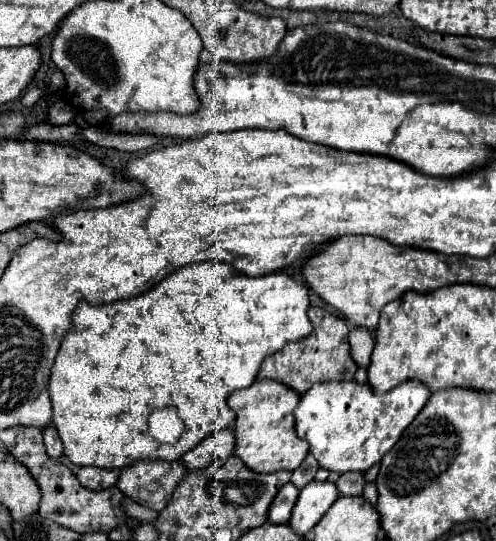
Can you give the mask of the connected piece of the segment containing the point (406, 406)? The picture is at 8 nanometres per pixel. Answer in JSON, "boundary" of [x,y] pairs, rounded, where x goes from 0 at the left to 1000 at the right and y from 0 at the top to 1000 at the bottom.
{"boundary":[[[825,702],[808,713],[796,713],[792,721],[776,728],[756,728],[744,710],[724,706],[647,706],[639,713],[627,713],[603,739],[603,750],[595,754],[595,795],[599,806],[623,817],[623,835],[643,854],[643,865],[655,865],[663,872],[696,876],[696,872],[736,872],[752,858],[768,854],[768,847],[780,839],[784,828],[796,824],[796,817],[808,810],[813,795],[833,780],[833,773],[853,758],[861,747],[869,725],[853,706]]]}

